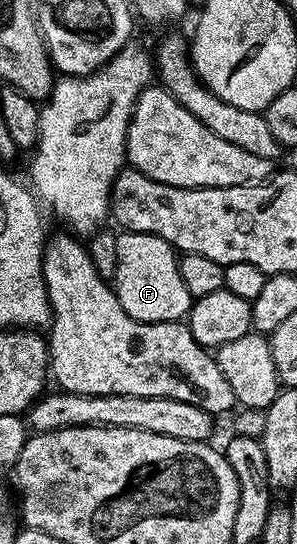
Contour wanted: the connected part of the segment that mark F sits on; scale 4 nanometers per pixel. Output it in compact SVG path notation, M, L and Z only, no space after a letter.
M122 231L116 239L116 271L112 288L120 299L120 307L132 315L137 321L148 323L164 323L165 321L182 321L189 314L192 298L182 278L178 266L180 257L173 245L151 233L132 233Z

